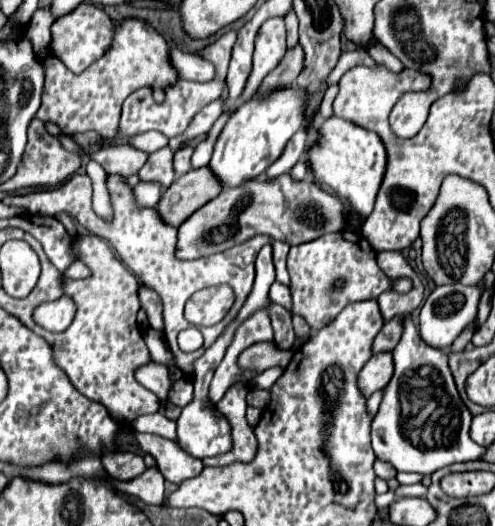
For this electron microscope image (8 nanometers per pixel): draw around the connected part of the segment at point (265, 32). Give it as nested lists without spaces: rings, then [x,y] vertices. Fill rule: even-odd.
[[[273,17],[271,21],[265,21],[255,37],[255,53],[253,53],[253,71],[247,79],[245,93],[241,99],[231,107],[237,109],[245,99],[253,97],[253,93],[259,89],[263,77],[277,67],[277,61],[285,55],[285,23],[279,17]]]

